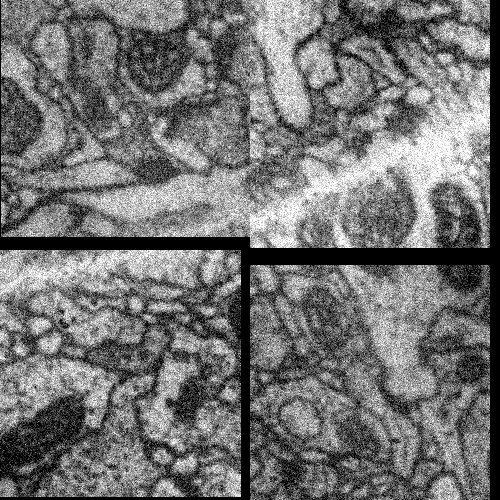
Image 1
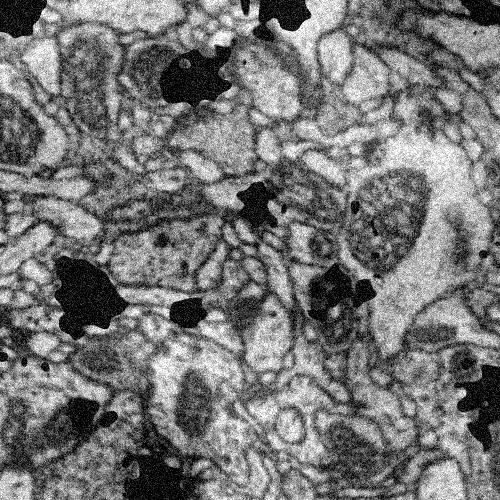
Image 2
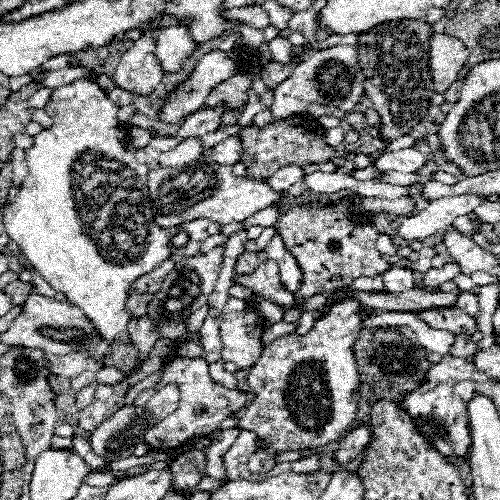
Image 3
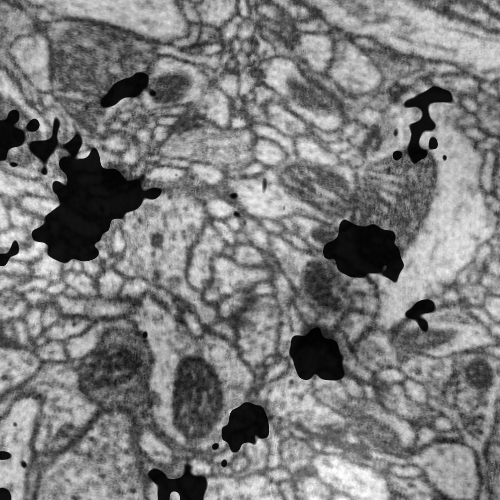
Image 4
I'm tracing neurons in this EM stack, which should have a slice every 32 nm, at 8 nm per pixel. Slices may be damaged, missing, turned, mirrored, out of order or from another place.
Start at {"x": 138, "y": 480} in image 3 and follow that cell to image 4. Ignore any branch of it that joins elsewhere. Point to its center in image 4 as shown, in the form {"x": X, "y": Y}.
{"x": 367, "y": 487}

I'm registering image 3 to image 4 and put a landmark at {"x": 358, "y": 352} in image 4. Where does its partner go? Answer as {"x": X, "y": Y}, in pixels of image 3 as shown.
{"x": 140, "y": 359}

